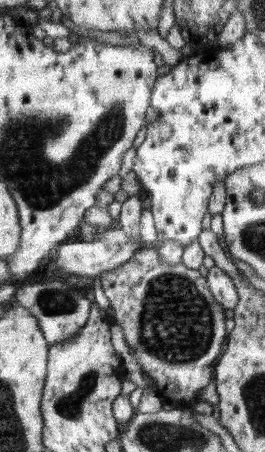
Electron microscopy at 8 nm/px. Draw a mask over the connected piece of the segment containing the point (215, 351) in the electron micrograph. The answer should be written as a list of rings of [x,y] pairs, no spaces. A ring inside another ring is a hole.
[[[156,245],[149,248],[140,248],[125,265],[117,267],[117,269],[102,275],[101,284],[105,296],[111,303],[111,308],[115,311],[113,322],[122,328],[127,345],[135,352],[135,357],[137,358],[139,365],[142,365],[144,371],[150,375],[149,379],[154,383],[162,403],[170,403],[170,405],[174,405],[174,408],[181,409],[193,407],[199,400],[201,400],[203,390],[210,385],[212,379],[214,380],[216,366],[218,365],[222,354],[225,352],[224,347],[227,345],[227,339],[231,336],[231,334],[228,334],[228,331],[226,331],[226,313],[224,313],[226,309],[221,303],[218,303],[218,300],[211,293],[211,288],[208,287],[207,277],[204,279],[200,271],[190,270],[184,263],[170,266],[166,261],[161,259],[161,256],[159,255],[159,246]]]

